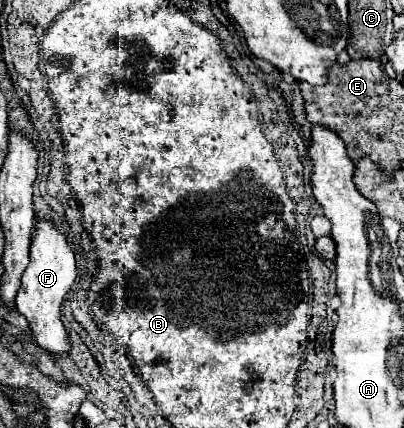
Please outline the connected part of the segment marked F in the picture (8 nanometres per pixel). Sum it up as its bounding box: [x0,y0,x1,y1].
[16,218,74,354]

